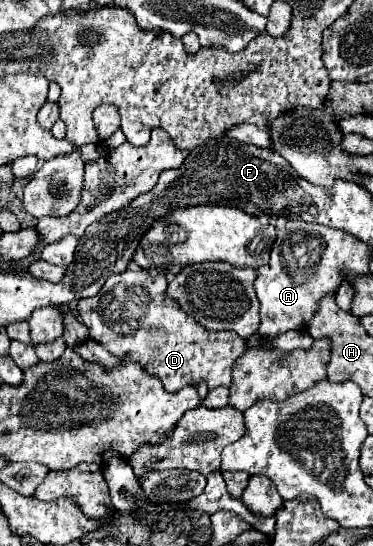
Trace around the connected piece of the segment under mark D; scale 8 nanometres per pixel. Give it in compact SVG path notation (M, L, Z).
M129 268L121 274L111 274L95 296L83 298L77 302L77 310L79 310L81 322L89 328L91 340L99 342L107 352L111 352L121 360L129 358L137 362L147 374L157 376L163 382L163 388L167 392L179 392L185 386L191 386L191 384L199 386L201 382L205 382L209 390L215 386L233 384L233 364L249 350L247 340L235 332L211 332L203 328L201 324L191 320L191 316L187 316L175 300L165 296L165 288L167 288L165 276L161 274L151 276L143 268L139 270Z

